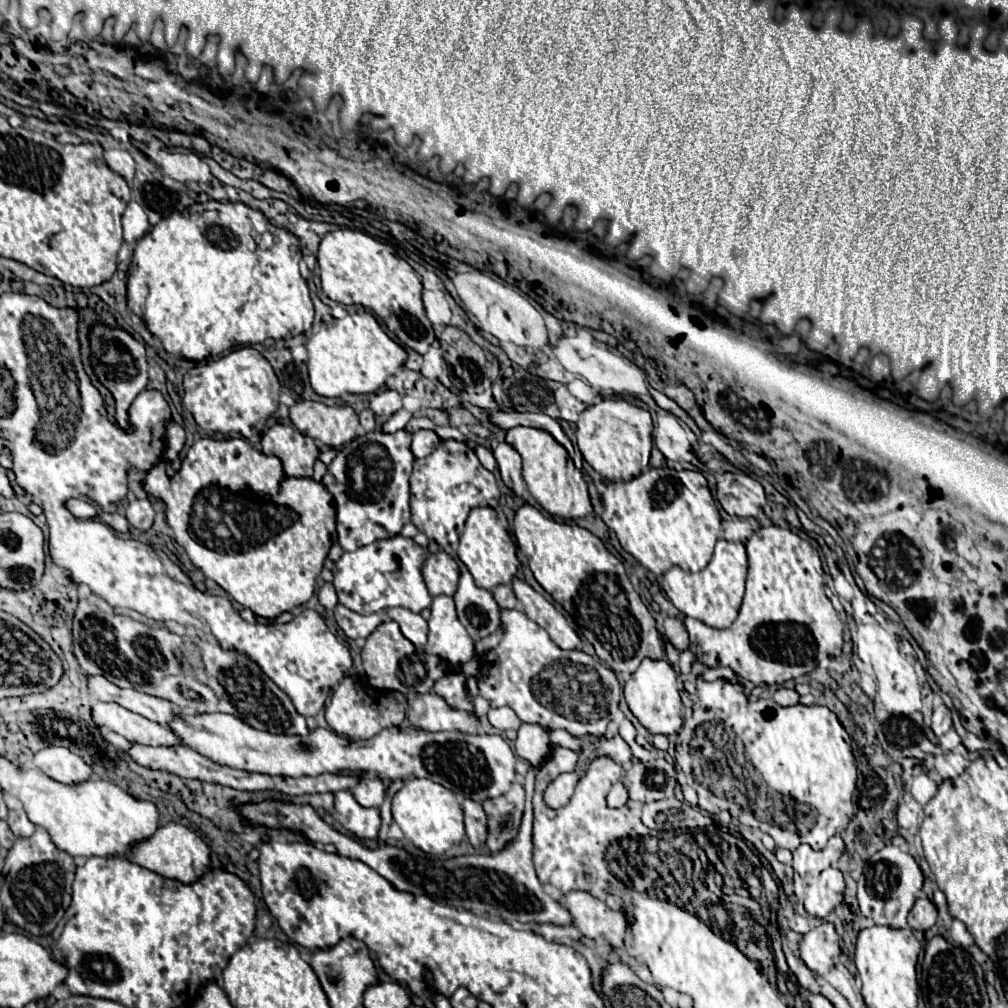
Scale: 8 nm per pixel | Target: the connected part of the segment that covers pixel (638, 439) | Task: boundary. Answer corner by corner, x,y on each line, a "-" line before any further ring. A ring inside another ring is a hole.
602,400
588,406
576,422
576,440
584,460
608,480
632,480
649,466
653,447
650,412
626,400

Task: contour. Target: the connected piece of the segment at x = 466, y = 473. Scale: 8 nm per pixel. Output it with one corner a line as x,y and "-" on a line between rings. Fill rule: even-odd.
442,440
430,456
414,462
414,470
410,474
412,524
428,538
436,540
438,546
456,546
468,512
476,506
496,508
498,498
500,490
494,474
480,464
474,450
468,448
466,442

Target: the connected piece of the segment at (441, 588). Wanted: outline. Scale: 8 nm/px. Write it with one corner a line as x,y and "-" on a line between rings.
434,552
422,562
422,578
432,596
454,596
458,580
458,564
446,552

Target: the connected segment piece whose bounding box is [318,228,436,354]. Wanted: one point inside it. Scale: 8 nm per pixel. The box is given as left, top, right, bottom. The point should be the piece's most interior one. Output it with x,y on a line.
355,269

